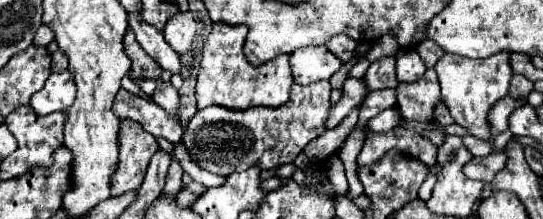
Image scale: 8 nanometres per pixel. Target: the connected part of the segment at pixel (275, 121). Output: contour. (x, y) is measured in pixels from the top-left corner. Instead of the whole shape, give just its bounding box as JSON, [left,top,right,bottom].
[181,81,331,177]

